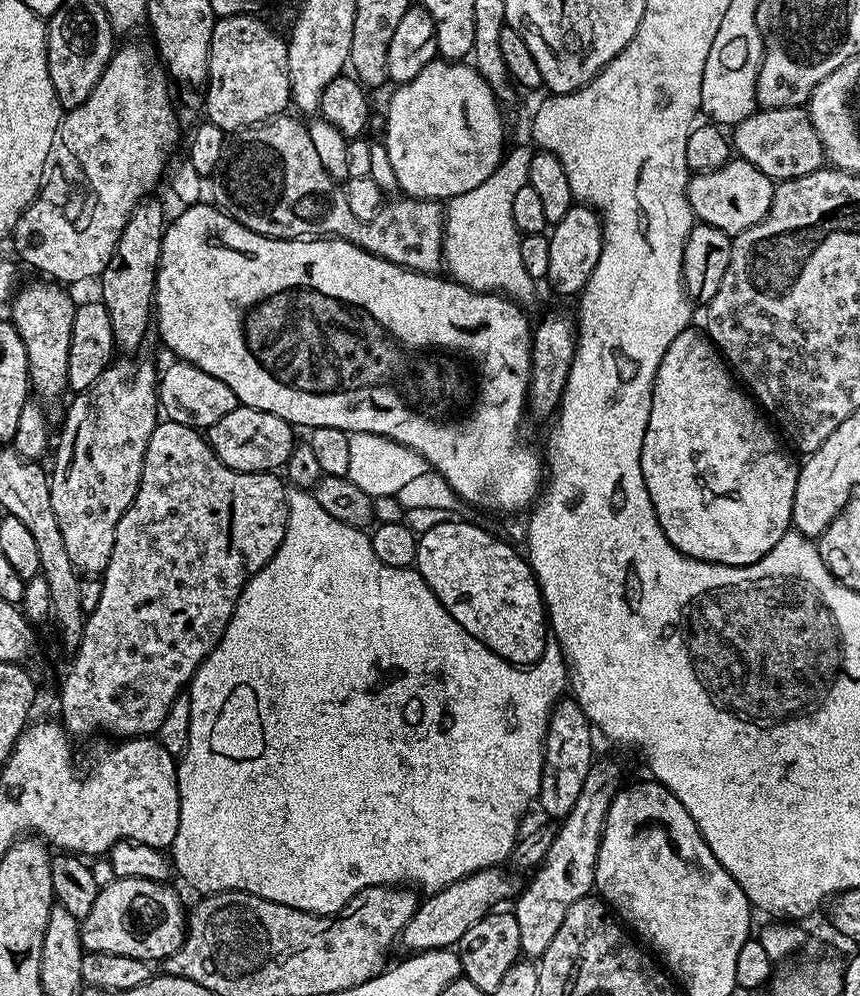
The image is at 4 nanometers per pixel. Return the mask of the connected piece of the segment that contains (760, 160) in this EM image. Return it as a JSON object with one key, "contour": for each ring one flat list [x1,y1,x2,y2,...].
{"contour":[[803,107,760,108,731,129,730,143,735,155,762,170,773,182,793,180,825,167,824,147]]}

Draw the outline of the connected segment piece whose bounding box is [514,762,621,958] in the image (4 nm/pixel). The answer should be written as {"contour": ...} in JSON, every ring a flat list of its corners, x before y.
{"contour":[[593,763,573,809,559,821,556,837,544,861,531,873,532,881,515,897,518,938,521,953,525,957,544,956,550,942,554,942,554,934,558,934,562,921,566,919,570,906,593,891,596,882,596,855,602,842,606,814,621,783,619,780,618,765]]}

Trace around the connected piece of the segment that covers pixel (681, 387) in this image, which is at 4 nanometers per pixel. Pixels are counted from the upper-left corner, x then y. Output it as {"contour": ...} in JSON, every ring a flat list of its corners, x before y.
{"contour":[[696,326,684,328,682,334,678,334,678,338,674,338,674,342,670,342,656,371,656,380,652,383,650,418,646,426,642,454,640,455,642,478,646,482,646,490,652,499,658,522,662,526,666,538,679,552,695,560,705,560,711,564,746,566,758,562,758,558,770,554,770,550,774,550,774,546,778,546,778,542,792,528,794,490,798,486,798,474,800,473,797,461,792,461,793,453,787,447,784,449,780,445,779,439,781,440,781,437,778,435,777,429,765,419,755,399,738,383,737,377,730,371,724,357,716,349,716,345,701,329,699,332]]}

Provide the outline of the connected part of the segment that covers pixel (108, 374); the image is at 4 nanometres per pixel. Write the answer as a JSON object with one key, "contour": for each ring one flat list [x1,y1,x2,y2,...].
{"contour":[[120,359,108,365,94,386,71,397,72,405,60,428,60,441,54,444,56,461,50,467,50,506,54,506,58,530,62,530,70,562,74,562,81,574,103,573,110,562,118,522,138,494,146,446,158,423,158,368,156,372,155,366,148,360]]}

